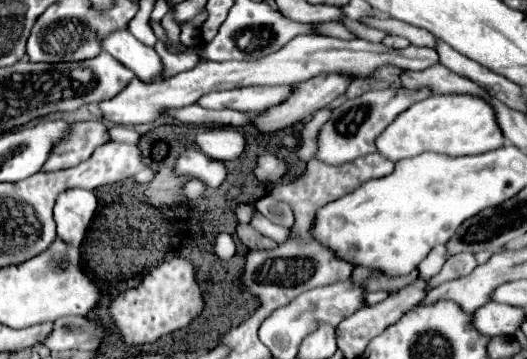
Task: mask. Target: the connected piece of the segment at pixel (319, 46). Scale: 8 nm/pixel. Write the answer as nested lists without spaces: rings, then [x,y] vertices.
[[[296,35],[290,43],[286,43],[280,51],[254,59],[254,61],[200,61],[194,69],[178,73],[162,83],[144,83],[138,77],[134,77],[128,87],[118,93],[116,97],[98,103],[104,111],[104,119],[116,123],[116,125],[140,125],[140,123],[152,123],[166,115],[170,109],[182,109],[192,103],[196,103],[202,95],[212,91],[224,91],[224,89],[236,89],[246,85],[282,85],[282,83],[300,83],[306,79],[312,79],[320,73],[330,71],[346,71],[348,75],[358,75],[358,79],[372,77],[380,67],[394,65],[402,71],[422,71],[426,67],[432,67],[434,63],[440,63],[440,57],[436,49],[416,47],[410,45],[406,49],[392,49],[382,43],[372,43],[368,39],[336,39],[326,35]]]

